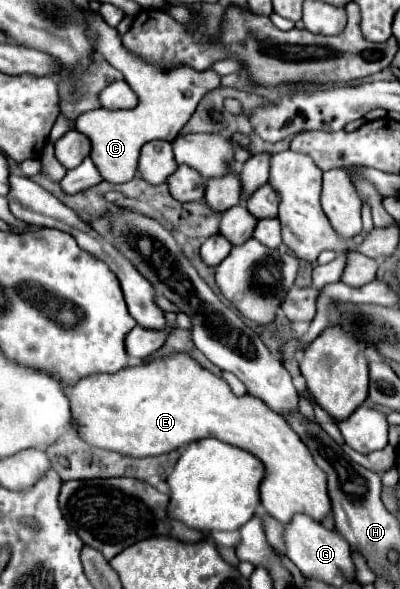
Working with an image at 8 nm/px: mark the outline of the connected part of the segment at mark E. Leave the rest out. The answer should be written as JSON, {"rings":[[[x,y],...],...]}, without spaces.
{"rings":[[[185,353],[169,355],[149,365],[125,367],[115,375],[85,377],[75,387],[65,387],[65,393],[71,399],[71,409],[77,425],[81,427],[81,437],[93,447],[119,451],[131,457],[149,457],[181,449],[187,443],[199,441],[203,437],[217,437],[229,445],[253,453],[265,463],[265,483],[261,483],[261,505],[277,521],[289,523],[297,513],[305,513],[311,519],[321,521],[331,511],[325,473],[313,463],[309,449],[301,443],[299,435],[291,431],[289,423],[285,423],[285,419],[281,419],[281,415],[277,415],[275,411],[271,411],[261,399],[253,395],[233,395],[233,391],[221,377],[199,367],[197,361],[193,363],[193,359]]]}

